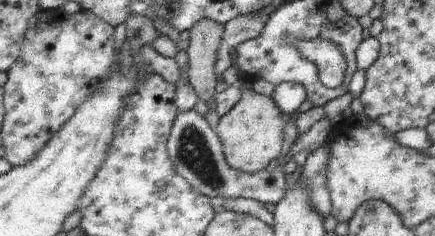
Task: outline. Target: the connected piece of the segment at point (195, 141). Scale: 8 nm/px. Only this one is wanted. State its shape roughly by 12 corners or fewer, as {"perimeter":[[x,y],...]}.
{"perimeter":[[197,111],[178,113],[167,142],[175,171],[203,195],[277,205],[285,166],[254,174],[227,163]]}

